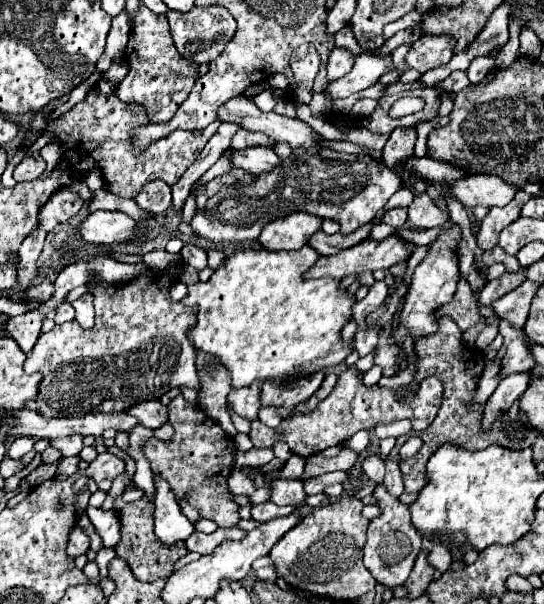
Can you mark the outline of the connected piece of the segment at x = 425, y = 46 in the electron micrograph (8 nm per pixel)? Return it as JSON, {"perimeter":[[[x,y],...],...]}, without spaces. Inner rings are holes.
{"perimeter":[[[423,36],[413,42],[409,54],[405,56],[405,66],[421,74],[447,64],[453,58],[457,40],[453,36]]]}

